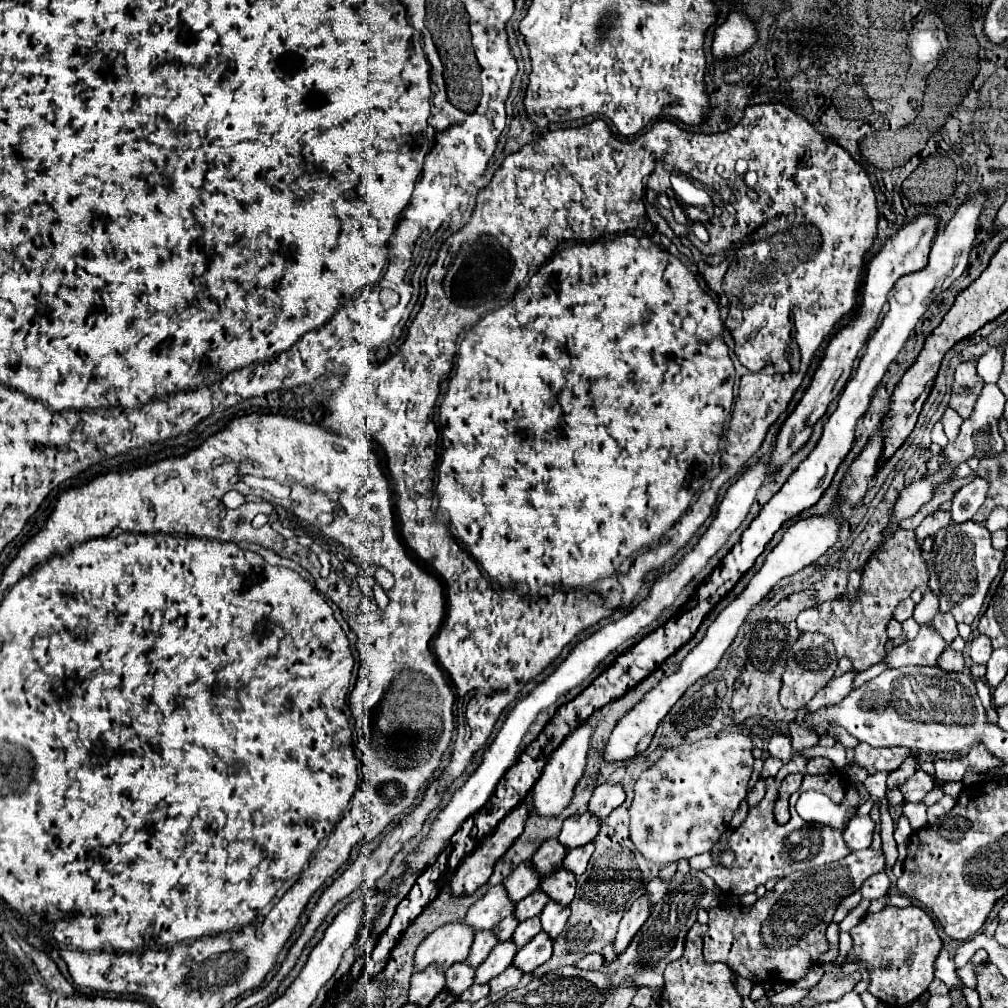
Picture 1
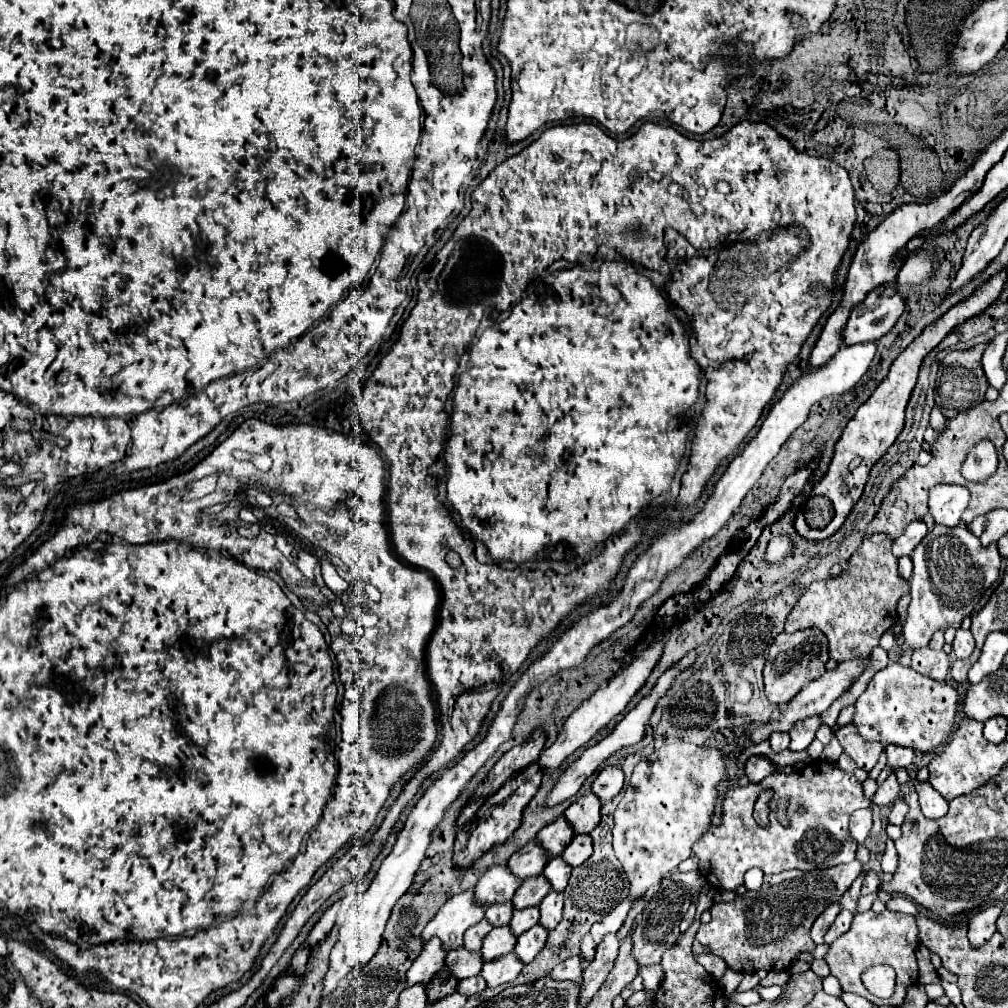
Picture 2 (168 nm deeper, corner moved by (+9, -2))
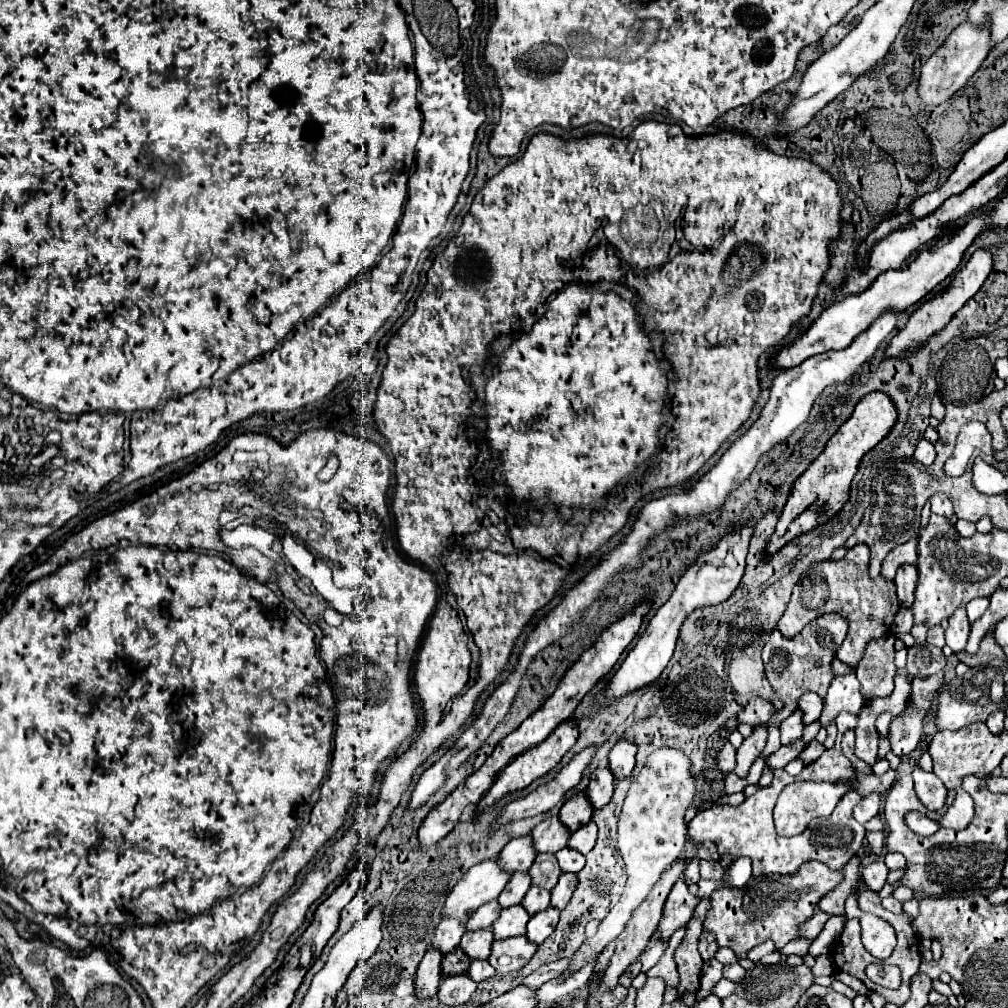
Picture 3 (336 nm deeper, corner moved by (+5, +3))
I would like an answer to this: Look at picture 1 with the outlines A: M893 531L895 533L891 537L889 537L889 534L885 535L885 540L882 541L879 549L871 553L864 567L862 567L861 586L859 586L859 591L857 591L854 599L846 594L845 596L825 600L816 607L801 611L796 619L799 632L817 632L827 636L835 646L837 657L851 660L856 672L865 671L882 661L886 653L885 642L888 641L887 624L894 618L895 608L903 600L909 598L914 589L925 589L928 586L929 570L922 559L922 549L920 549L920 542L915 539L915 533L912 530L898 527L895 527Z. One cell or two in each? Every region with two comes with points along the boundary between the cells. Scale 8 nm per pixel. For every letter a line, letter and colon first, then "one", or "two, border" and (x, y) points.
A: one

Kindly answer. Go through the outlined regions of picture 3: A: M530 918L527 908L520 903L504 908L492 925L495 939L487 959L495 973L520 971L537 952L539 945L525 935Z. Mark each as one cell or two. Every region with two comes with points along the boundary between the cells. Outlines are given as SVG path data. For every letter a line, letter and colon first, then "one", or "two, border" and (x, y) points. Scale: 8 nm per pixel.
A: two, border (524, 935), (519, 934), (495, 939)

